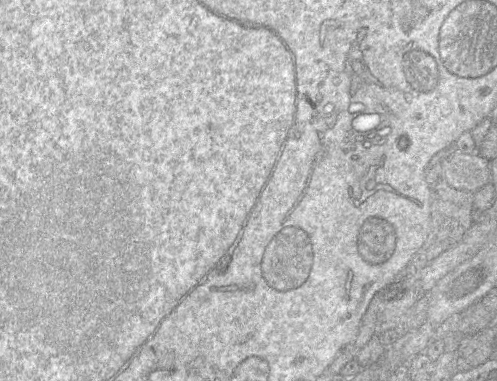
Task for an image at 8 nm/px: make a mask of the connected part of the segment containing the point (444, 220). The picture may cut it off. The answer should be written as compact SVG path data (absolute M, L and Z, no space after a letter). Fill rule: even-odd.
M439 180L435 185L430 186L430 230L428 237L422 247L411 258L409 267L414 272L419 272L441 253L457 245L473 224L473 192L455 189L447 184L447 182L445 182L444 180Z

